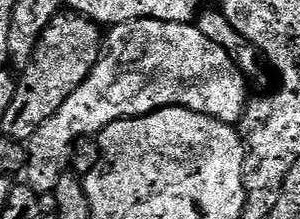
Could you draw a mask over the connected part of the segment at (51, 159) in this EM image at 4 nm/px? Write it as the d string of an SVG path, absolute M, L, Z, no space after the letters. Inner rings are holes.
M155 20L155 24L145 24L145 28L139 28L139 32L141 30L145 32L145 38L147 34L157 34L157 38L161 38L143 46L147 52L145 56L149 56L153 68L147 72L151 78L139 78L141 88L107 88L89 86L83 82L81 88L70 94L65 104L61 104L61 108L57 108L57 112L49 116L49 120L45 120L45 124L41 124L41 128L37 128L37 132L33 132L33 136L27 139L25 182L36 194L54 195L57 180L68 173L71 151L77 139L97 136L117 120L140 118L166 106L183 106L186 110L228 124L238 123L242 118L249 101L249 82L225 48L203 35L198 25L191 22ZM163 56L165 66L157 68Z

